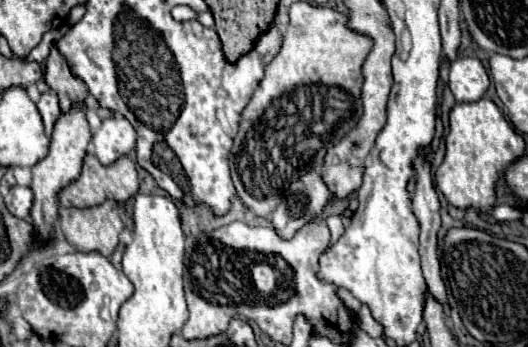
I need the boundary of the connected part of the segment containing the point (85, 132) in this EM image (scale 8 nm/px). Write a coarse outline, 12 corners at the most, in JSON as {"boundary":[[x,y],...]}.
{"boundary":[[86,106],[54,124],[48,154],[32,166],[32,222],[50,240],[56,194],[78,178],[92,138]]}

